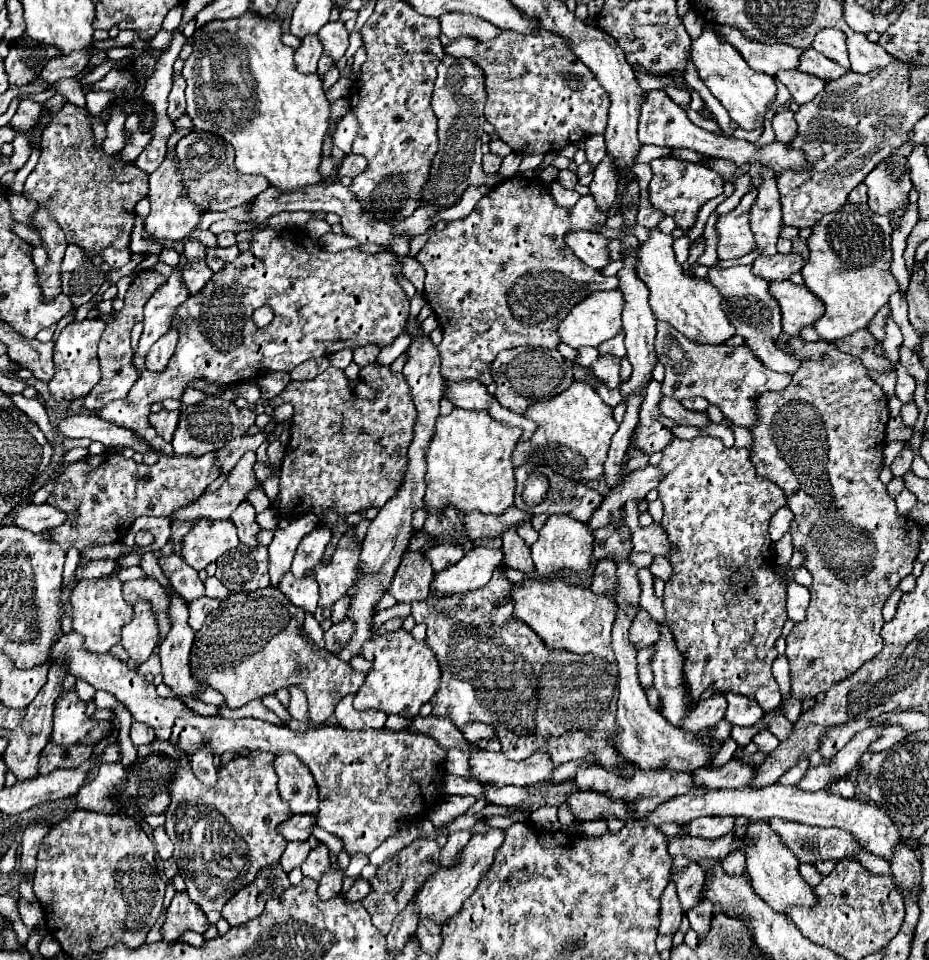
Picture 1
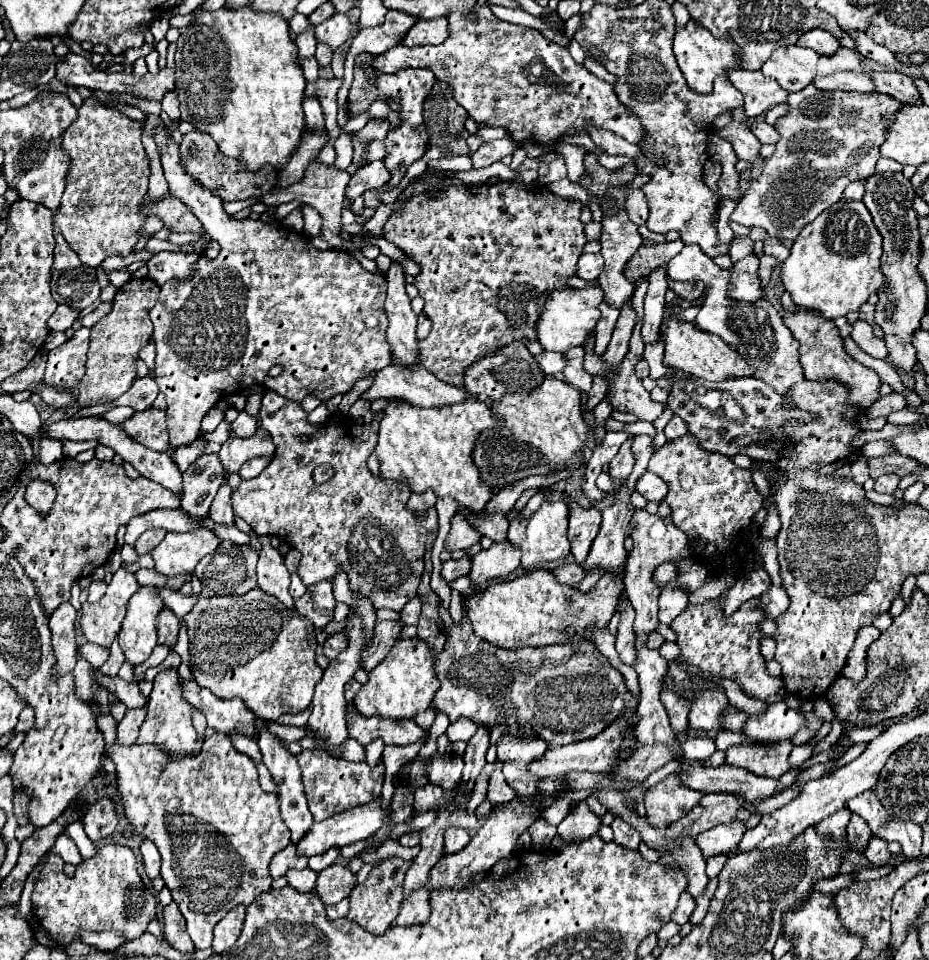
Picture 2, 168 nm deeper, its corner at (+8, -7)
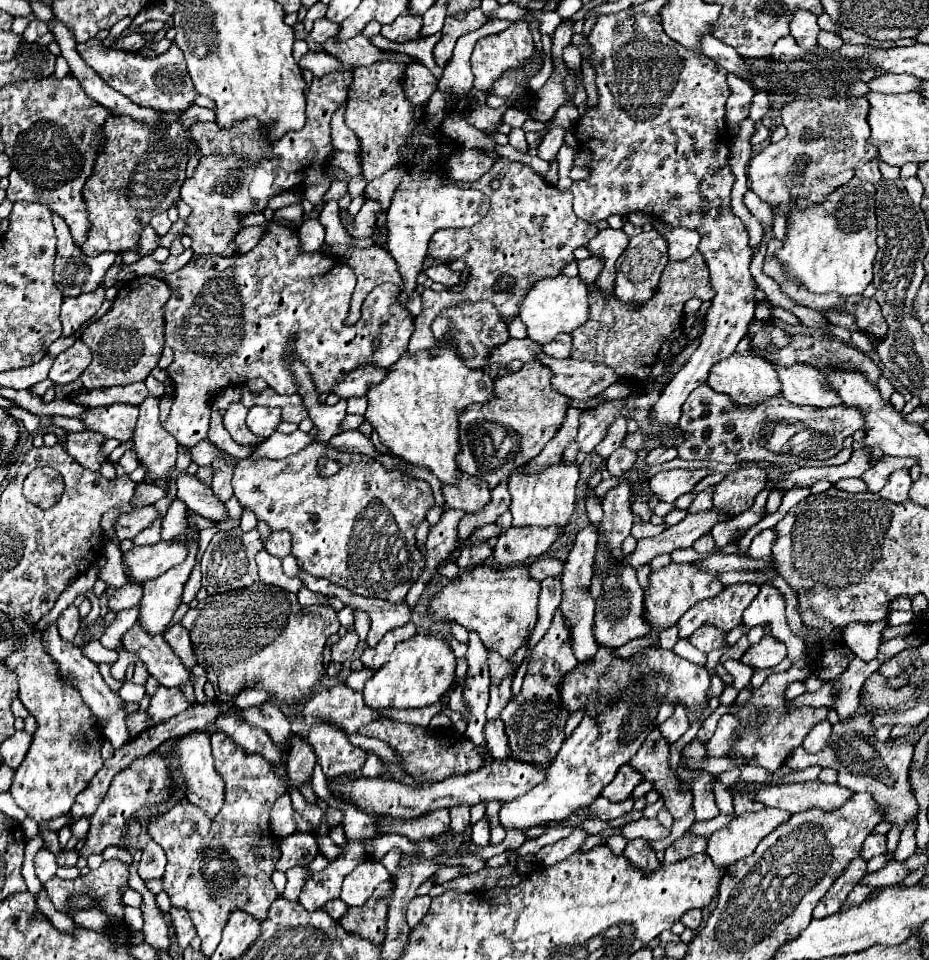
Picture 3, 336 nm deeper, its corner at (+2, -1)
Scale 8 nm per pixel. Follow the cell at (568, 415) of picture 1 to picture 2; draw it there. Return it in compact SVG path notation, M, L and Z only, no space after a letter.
M549 375L537 389L503 395L497 406L494 404L493 414L503 421L501 427L481 431L473 449L481 479L489 485L511 483L529 475L549 475L567 467L573 453L583 449L589 431L583 419L579 391Z

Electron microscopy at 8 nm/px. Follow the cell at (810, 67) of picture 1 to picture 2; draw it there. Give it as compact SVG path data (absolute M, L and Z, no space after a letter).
M839 71L829 77L817 77L813 81L817 89L825 91L859 91L859 93L875 93L873 79L867 73L851 73L851 71Z

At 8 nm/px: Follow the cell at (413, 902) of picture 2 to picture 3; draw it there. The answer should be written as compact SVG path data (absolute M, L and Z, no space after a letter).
M429 895L411 899L411 903L407 907L407 923L409 923L409 927L415 927L425 917L425 913L429 911L429 903L431 903Z

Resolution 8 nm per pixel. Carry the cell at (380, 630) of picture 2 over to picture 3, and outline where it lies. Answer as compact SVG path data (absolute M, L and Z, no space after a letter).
M407 623L401 625L397 629L391 629L389 633L385 633L385 637L375 645L375 647L365 647L363 655L361 655L361 663L369 669L379 669L389 661L389 655L393 653L395 645L403 639L411 639L415 635L415 623Z

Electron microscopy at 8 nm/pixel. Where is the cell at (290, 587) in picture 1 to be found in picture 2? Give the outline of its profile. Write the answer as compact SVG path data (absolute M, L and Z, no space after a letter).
M261 537L263 549L259 551L259 561L257 561L257 587L279 601L283 601L289 609L293 609L293 597L289 595L289 571L285 571L283 557L277 549L269 545L269 537Z

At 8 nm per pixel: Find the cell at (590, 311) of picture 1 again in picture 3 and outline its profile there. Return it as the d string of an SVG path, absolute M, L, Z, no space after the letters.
M567 275L537 281L523 299L523 305L519 307L519 317L525 323L529 337L539 343L551 343L561 333L573 333L589 319L589 285L579 277Z

